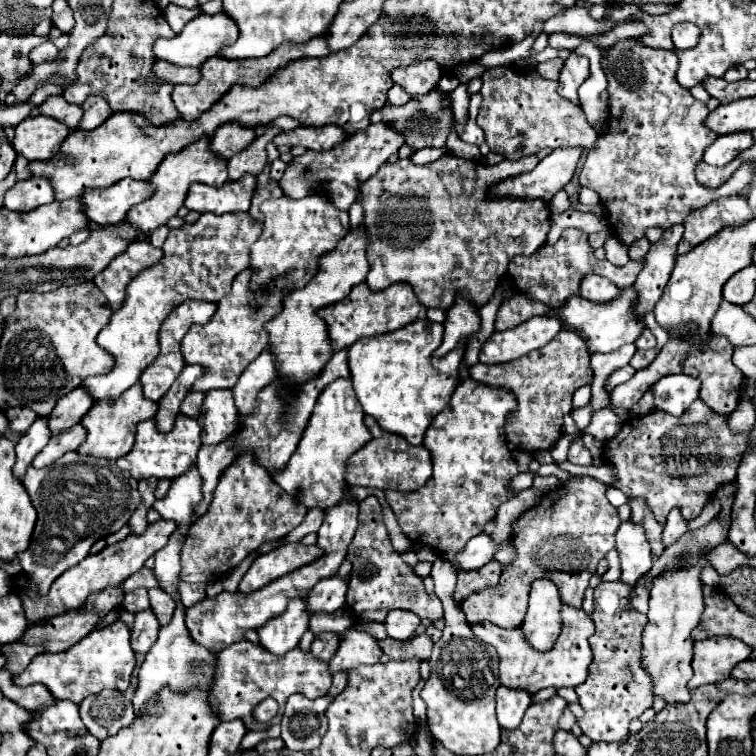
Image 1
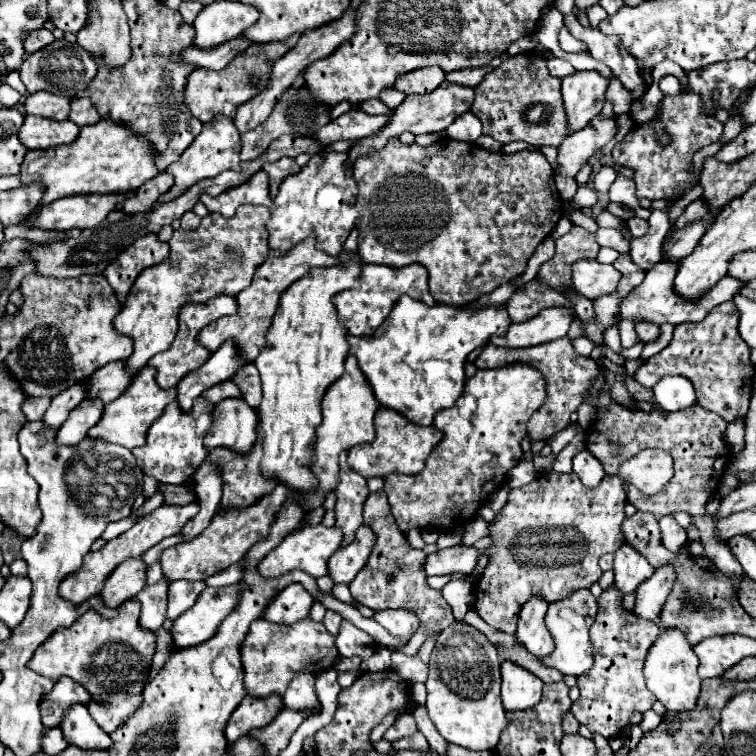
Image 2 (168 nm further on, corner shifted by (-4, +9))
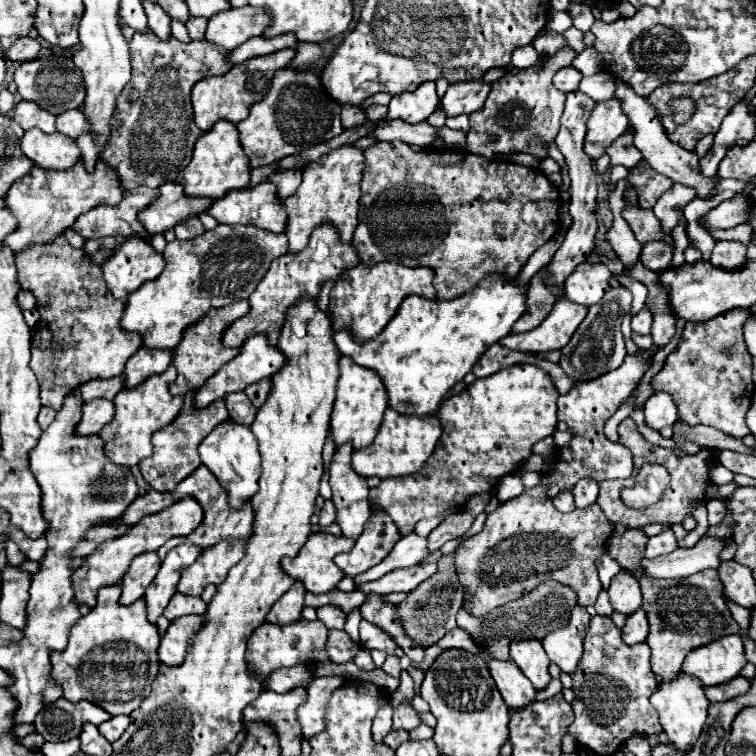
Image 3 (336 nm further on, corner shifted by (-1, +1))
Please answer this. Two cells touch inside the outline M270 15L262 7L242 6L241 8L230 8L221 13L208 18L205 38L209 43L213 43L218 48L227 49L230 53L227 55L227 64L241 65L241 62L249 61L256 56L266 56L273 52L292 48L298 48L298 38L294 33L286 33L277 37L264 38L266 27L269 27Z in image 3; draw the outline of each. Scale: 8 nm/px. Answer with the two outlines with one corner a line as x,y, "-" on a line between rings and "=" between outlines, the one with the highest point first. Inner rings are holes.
262,7
230,8
208,18
205,38
218,48
233,51
250,38
264,36
270,15
=
286,33
277,37
264,38
264,36
256,36
250,38
249,41
241,43
240,46
227,55
227,64
241,65
241,62
249,61
250,58
256,56
266,56
273,52
292,48
298,48
298,38
294,33

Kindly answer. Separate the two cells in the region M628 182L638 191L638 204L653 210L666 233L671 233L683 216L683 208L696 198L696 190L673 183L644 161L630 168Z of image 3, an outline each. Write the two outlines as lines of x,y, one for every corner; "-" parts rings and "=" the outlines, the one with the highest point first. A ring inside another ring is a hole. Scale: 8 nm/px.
640,161
634,168
630,168
628,176
629,185
636,187
638,191
638,204
642,208
653,209
654,203
664,192
674,186
673,181
658,172
655,172
649,164
=
674,183
671,189
657,199
652,210
655,217
661,220
662,229
666,233
671,233
674,226
678,224
679,218
683,216
683,208
694,198
696,198
696,190

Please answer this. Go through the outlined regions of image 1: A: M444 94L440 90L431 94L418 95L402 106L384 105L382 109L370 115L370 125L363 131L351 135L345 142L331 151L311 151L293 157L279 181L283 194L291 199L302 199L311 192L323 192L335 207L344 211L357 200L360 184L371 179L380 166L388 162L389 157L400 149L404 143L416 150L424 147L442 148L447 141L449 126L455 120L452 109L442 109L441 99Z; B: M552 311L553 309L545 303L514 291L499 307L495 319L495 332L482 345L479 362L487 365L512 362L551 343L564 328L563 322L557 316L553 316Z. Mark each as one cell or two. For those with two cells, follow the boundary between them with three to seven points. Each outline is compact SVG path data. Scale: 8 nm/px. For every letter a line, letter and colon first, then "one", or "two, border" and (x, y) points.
A: two, border (371, 124), (379, 121), (390, 121), (405, 137), (405, 142)
B: two, border (551, 315), (531, 316), (517, 326), (495, 331)

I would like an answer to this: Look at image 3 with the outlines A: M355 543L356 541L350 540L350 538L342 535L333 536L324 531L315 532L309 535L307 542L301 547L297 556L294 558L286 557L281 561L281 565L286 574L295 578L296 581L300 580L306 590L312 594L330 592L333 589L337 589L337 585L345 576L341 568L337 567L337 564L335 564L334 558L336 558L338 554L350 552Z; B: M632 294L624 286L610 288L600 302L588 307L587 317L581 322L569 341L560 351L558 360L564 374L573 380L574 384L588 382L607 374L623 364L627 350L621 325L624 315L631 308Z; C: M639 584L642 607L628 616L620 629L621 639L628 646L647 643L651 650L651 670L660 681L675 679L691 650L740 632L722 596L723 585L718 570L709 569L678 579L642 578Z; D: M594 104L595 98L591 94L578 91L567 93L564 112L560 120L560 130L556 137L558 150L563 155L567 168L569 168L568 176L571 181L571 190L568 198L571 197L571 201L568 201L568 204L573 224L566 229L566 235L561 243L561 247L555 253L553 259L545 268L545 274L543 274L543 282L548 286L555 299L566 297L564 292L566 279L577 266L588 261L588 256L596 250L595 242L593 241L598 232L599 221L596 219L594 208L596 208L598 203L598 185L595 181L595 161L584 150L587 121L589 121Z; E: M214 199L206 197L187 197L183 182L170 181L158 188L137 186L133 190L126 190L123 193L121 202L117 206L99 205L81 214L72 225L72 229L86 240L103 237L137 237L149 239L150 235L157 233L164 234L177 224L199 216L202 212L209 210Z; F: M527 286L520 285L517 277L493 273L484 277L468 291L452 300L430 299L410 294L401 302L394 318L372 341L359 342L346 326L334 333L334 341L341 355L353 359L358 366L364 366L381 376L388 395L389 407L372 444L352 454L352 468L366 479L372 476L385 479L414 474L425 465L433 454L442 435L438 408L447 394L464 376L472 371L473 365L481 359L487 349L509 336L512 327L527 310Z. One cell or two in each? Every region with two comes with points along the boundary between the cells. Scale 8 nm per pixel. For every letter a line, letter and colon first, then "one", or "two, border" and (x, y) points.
A: one
B: one
C: two, border (642, 606), (648, 621), (648, 632), (645, 641)
D: one
E: two, border (158, 188), (159, 194), (137, 215), (140, 223), (149, 235)
F: two, border (389, 407), (406, 415), (427, 416), (437, 413)

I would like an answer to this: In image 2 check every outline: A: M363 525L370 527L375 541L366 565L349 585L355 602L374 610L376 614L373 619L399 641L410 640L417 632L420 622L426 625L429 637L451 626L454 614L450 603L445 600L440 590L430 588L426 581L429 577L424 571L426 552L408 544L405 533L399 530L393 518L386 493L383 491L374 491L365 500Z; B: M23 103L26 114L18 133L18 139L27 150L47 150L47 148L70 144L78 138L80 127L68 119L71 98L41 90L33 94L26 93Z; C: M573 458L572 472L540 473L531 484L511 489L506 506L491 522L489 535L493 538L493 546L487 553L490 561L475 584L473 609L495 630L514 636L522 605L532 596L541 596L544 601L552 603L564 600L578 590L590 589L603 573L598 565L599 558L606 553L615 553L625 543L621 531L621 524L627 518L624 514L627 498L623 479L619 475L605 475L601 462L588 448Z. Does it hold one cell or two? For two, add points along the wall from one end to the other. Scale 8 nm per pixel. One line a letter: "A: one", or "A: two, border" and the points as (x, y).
A: two, border (375, 612), (387, 608), (405, 608), (412, 611), (421, 621)
B: two, border (25, 115), (33, 114), (52, 119), (67, 119)
C: two, border (573, 470), (576, 476), (589, 488), (597, 485), (605, 475)

